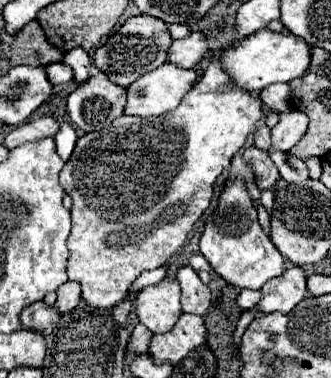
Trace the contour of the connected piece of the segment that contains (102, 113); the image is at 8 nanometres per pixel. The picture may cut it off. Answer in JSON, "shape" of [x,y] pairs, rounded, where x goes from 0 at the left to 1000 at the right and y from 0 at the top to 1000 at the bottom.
{"shape":[[[296,190],[266,206],[266,217],[236,222],[236,233],[205,249],[199,270],[218,323],[254,349],[284,349],[369,307],[381,238],[332,217],[314,190]]]}

